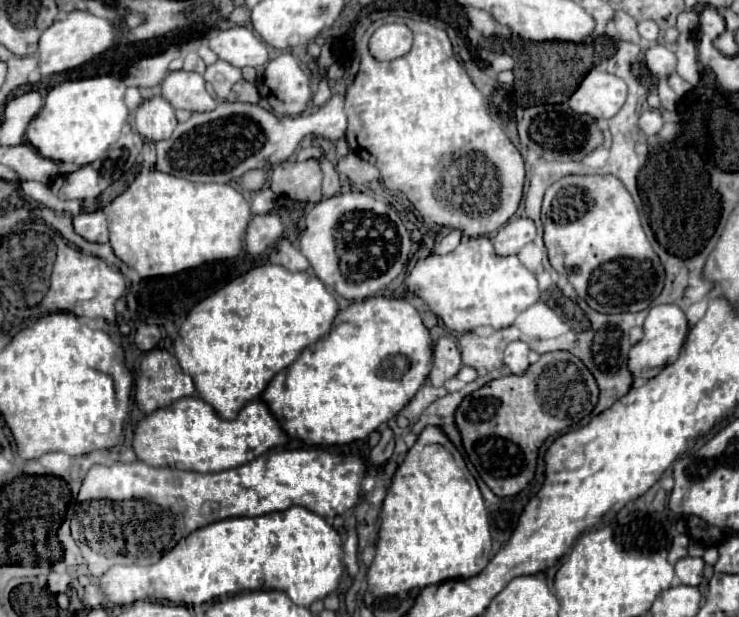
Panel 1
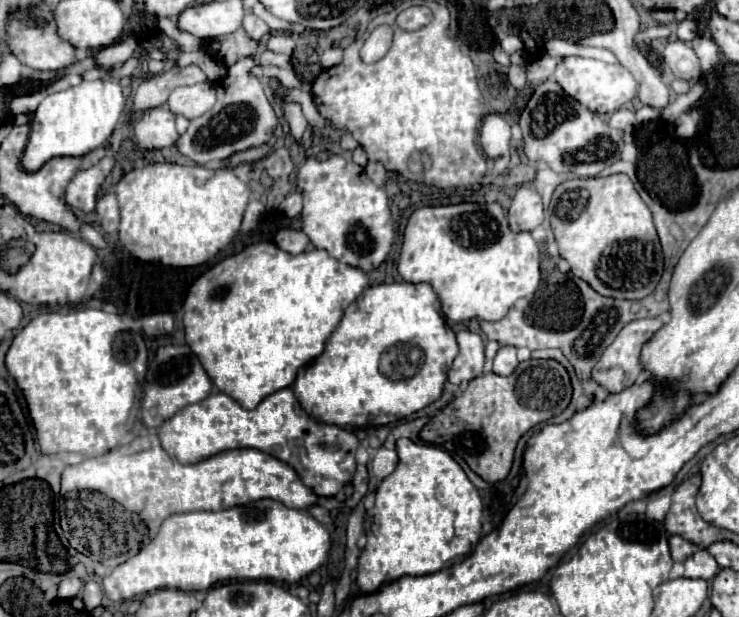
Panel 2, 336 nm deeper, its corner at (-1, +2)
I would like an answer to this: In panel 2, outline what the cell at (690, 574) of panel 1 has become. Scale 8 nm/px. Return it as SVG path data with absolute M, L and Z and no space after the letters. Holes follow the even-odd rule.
M698 550L690 558L686 558L684 566L686 566L686 572L684 572L686 578L704 578L704 580L708 580L708 578L714 578L720 570L716 560L706 550Z

